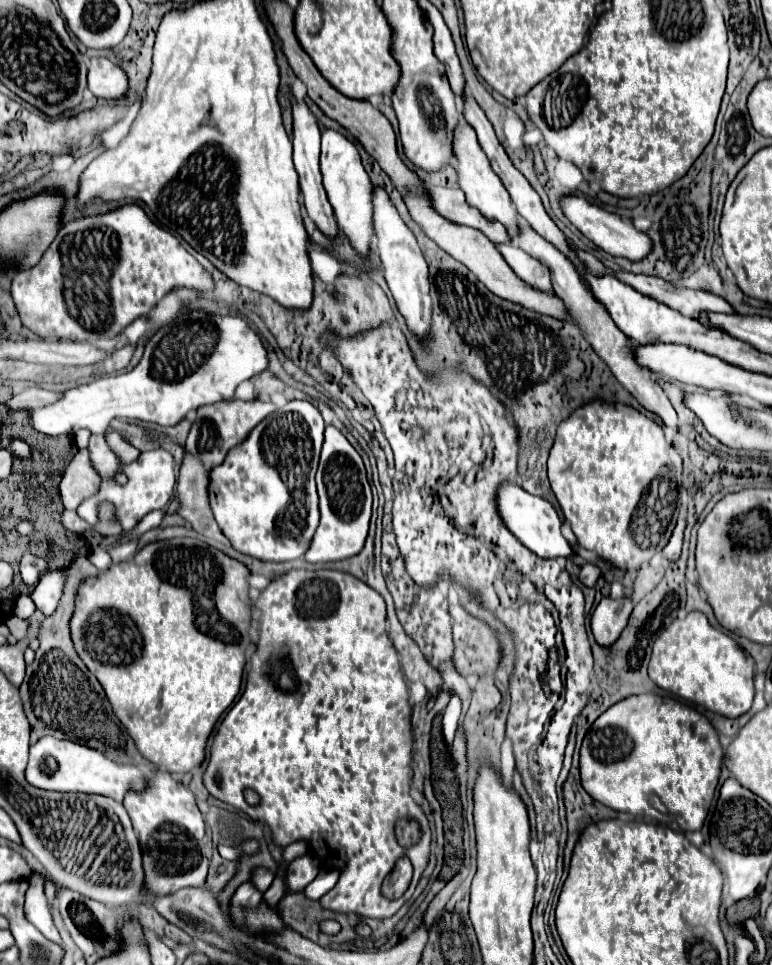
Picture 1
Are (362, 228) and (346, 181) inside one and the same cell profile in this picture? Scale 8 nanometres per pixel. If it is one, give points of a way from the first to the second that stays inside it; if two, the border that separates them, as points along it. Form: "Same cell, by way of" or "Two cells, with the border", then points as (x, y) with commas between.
Same cell, by way of (358, 204)

